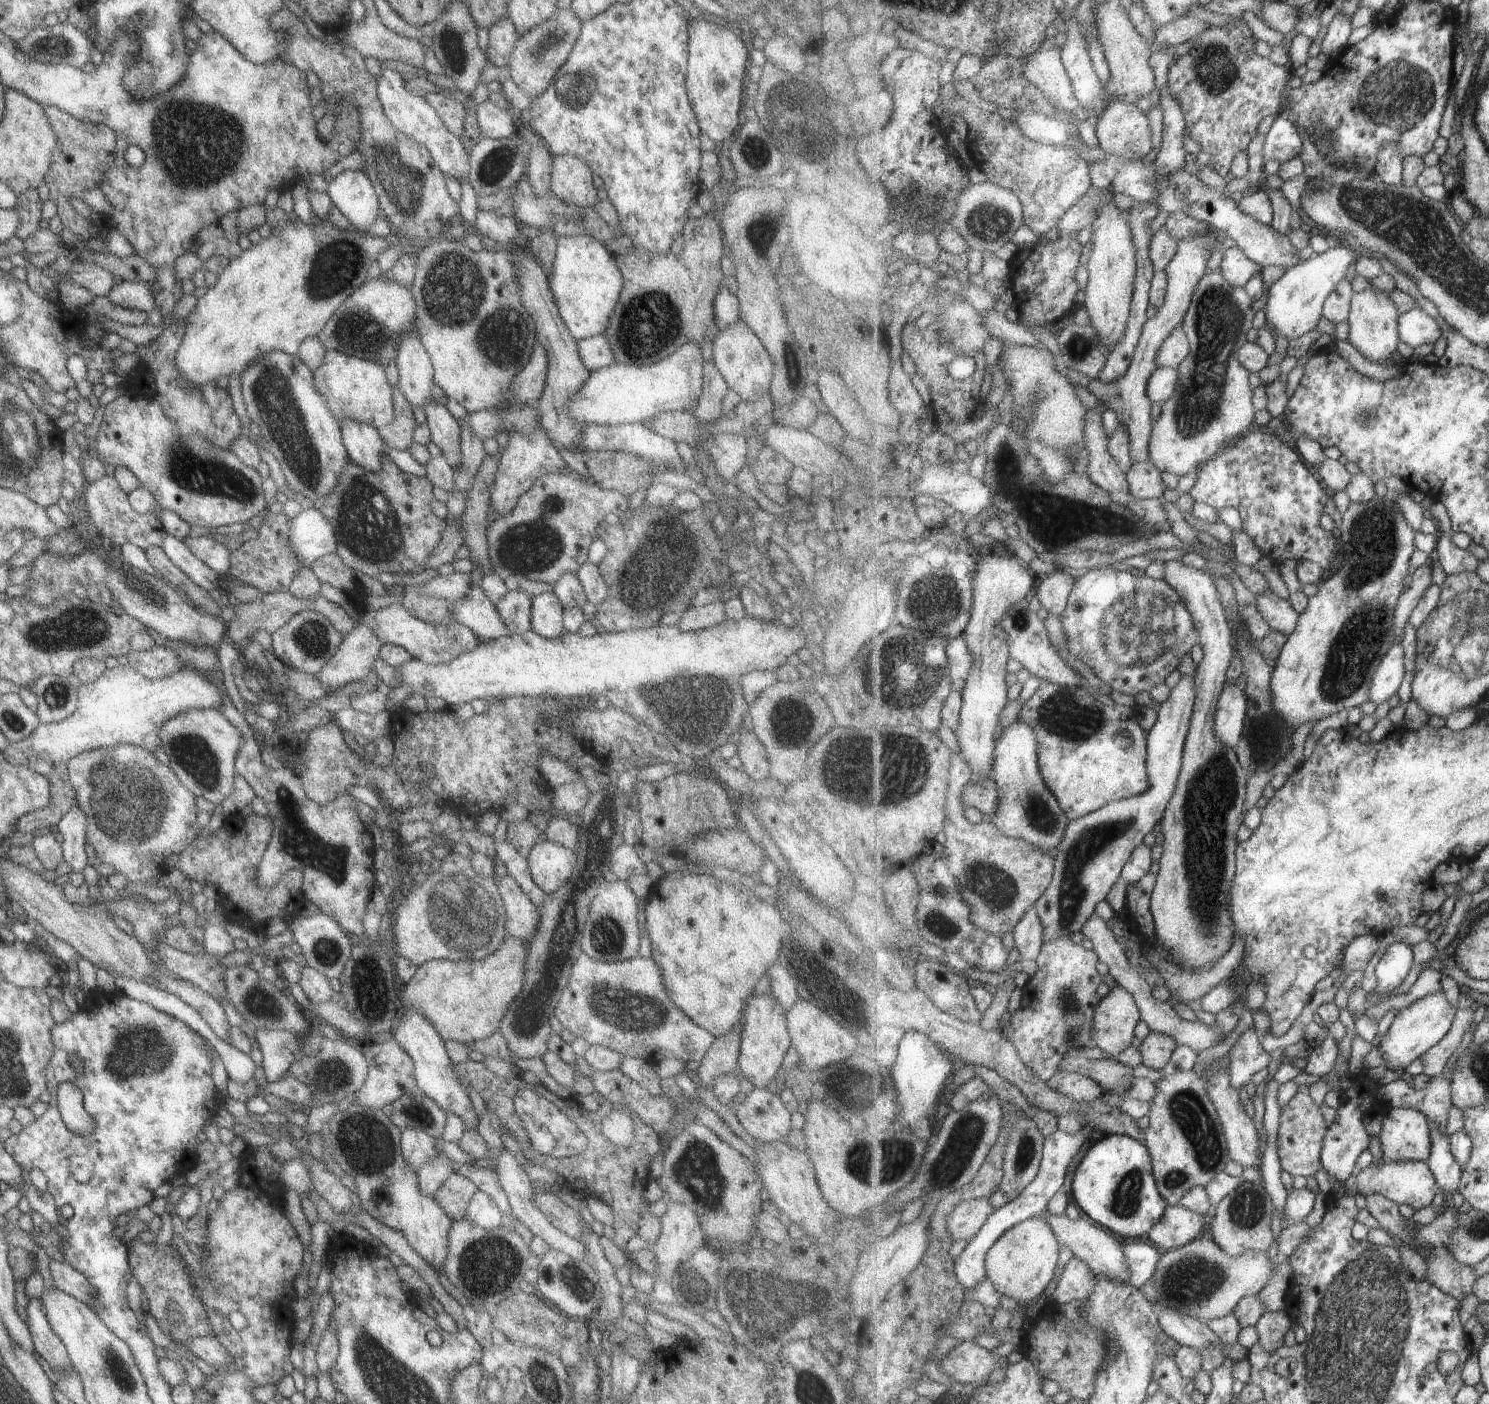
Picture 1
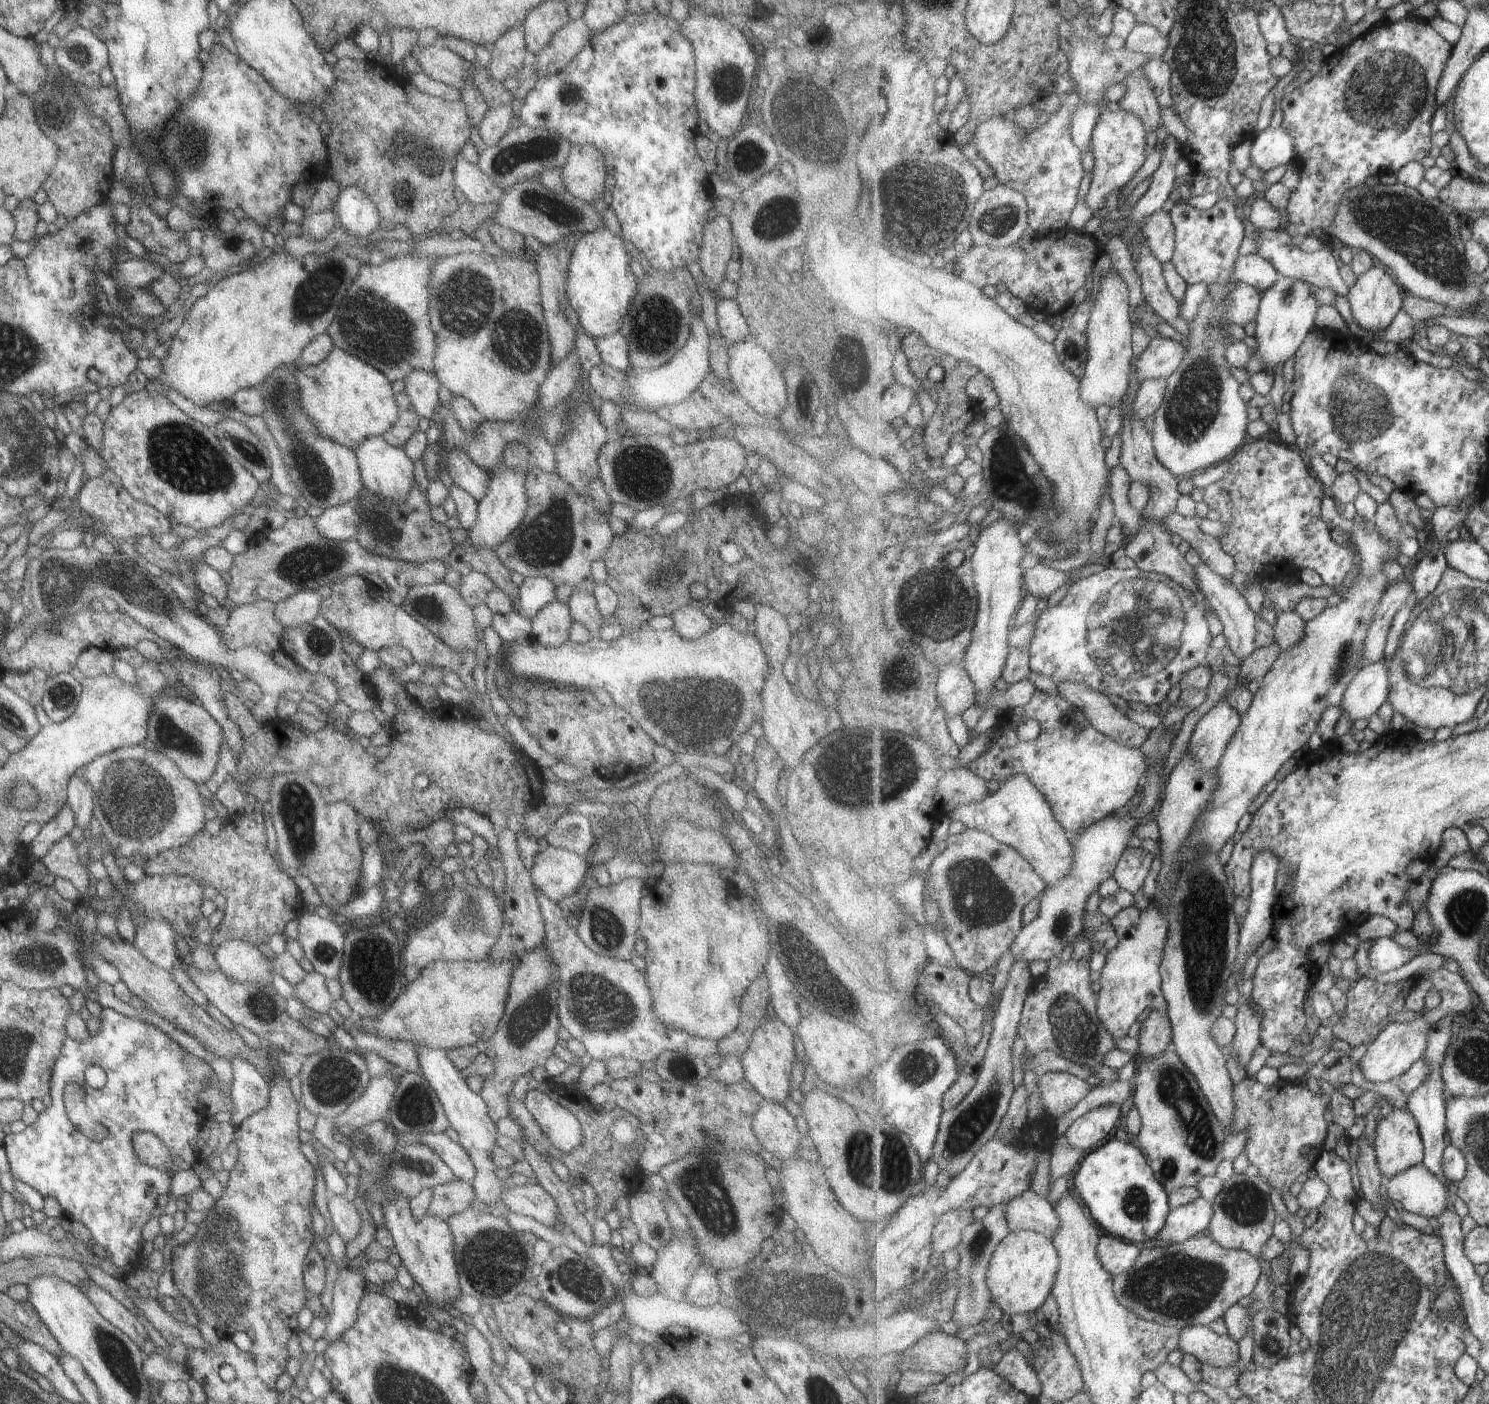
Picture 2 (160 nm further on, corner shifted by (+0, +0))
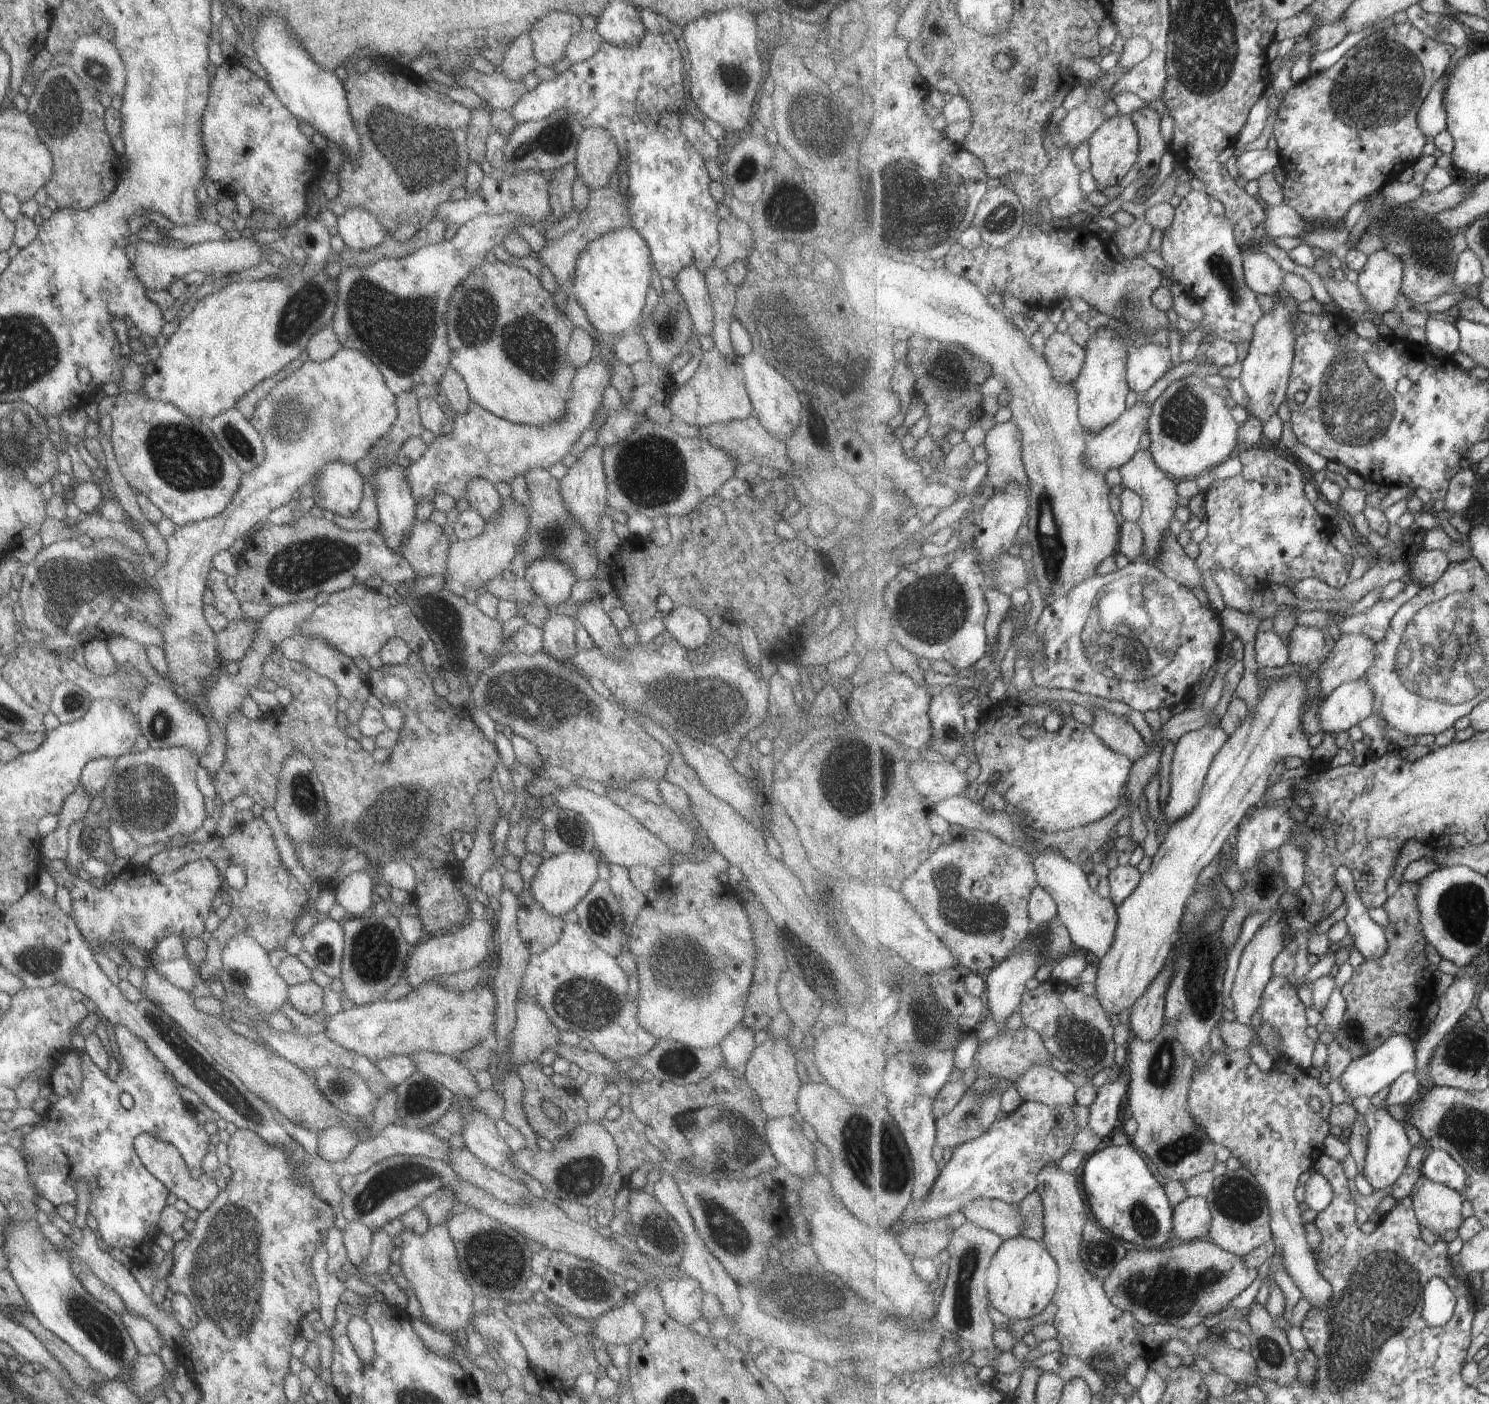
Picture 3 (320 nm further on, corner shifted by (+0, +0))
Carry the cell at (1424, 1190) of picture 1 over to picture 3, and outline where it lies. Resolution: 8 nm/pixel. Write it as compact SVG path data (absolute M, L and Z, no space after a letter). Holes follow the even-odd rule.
M1420 1174L1413 1188L1413 1206L1416 1210L1417 1218L1423 1228L1429 1229L1438 1238L1449 1238L1457 1233L1466 1221L1463 1218L1463 1195L1448 1186L1436 1183L1425 1175Z

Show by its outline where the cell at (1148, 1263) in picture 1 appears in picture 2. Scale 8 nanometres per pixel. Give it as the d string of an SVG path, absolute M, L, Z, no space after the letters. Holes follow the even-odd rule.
M1107 1232L1100 1236L1098 1244L1099 1258L1114 1277L1126 1273L1135 1264L1137 1257L1140 1257L1142 1250L1143 1248L1139 1248L1137 1244L1119 1240L1119 1237L1113 1235L1108 1236Z

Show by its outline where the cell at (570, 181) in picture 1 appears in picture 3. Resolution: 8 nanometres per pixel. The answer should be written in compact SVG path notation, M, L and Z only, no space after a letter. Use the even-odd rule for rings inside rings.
M599 127L583 128L577 139L573 162L576 176L581 176L590 192L608 183L619 159L616 142L609 131Z

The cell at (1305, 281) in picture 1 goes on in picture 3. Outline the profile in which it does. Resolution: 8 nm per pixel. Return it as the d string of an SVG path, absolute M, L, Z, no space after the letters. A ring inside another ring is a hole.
M1286 290L1274 298L1275 305L1268 314L1264 314L1256 324L1254 339L1250 342L1248 353L1242 363L1239 380L1248 392L1248 418L1260 419L1267 424L1279 410L1279 406L1288 398L1288 386L1292 377L1295 356L1296 334L1294 318L1296 301Z

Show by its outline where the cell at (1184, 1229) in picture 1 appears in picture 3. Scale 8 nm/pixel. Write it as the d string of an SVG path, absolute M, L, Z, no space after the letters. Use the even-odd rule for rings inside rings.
M1187 1197L1173 1207L1174 1234L1181 1240L1209 1239L1212 1212L1206 1197Z

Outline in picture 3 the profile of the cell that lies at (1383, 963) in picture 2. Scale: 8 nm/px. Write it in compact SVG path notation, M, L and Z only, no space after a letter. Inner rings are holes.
M1343 865L1336 872L1336 880L1341 888L1348 912L1344 921L1348 924L1353 946L1366 959L1381 958L1387 952L1388 938L1386 928L1379 926L1369 916L1369 909L1364 905L1356 891L1355 879L1350 868Z

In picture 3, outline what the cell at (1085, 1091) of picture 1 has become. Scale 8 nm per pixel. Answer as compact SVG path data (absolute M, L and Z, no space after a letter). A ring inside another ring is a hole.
M1035 1065L1015 1078L1014 1086L1023 1101L1045 1103L1052 1107L1060 1104L1075 1106L1077 1086L1065 1073L1053 1070L1049 1065Z

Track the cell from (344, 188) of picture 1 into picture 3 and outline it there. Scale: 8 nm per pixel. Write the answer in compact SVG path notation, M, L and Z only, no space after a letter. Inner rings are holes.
M349 207L336 217L333 230L351 251L364 251L377 246L387 232L375 215L359 207Z

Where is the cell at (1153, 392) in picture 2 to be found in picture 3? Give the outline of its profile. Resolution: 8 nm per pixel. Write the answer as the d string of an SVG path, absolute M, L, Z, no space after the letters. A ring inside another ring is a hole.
M1143 402L1134 404L1130 410L1125 411L1123 417L1119 417L1117 422L1108 426L1107 429L1103 429L1089 440L1084 452L1084 462L1091 470L1099 471L1103 474L1109 472L1111 468L1120 469L1140 451L1143 432L1145 432L1145 426L1149 424L1151 415L1152 405L1147 406Z

